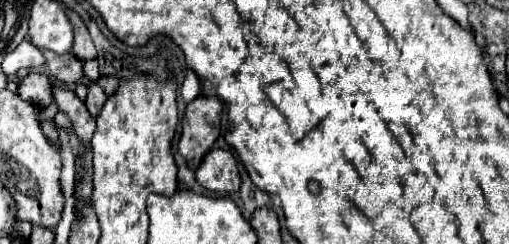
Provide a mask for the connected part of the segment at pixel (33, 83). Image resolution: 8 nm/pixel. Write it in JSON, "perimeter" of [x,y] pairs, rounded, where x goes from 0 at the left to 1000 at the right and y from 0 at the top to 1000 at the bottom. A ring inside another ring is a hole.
{"perimeter":[[[61,295],[37,344],[37,393],[77,434],[96,434],[104,418],[104,361],[88,303]]]}

